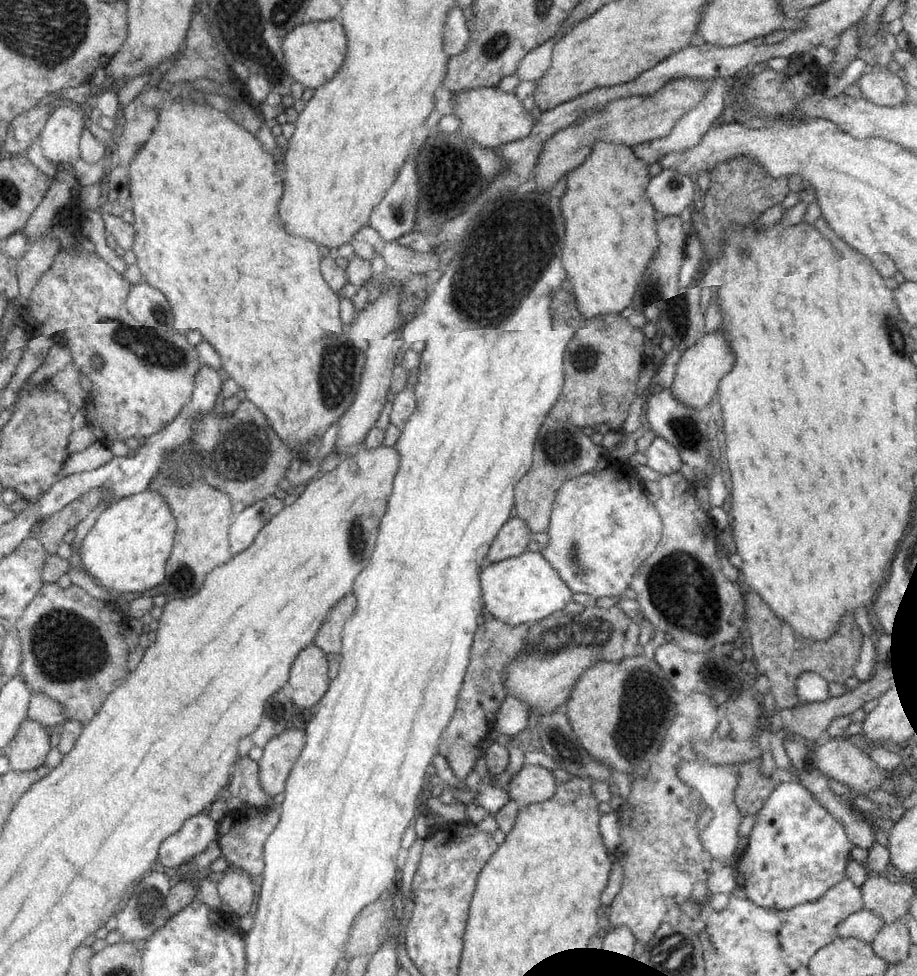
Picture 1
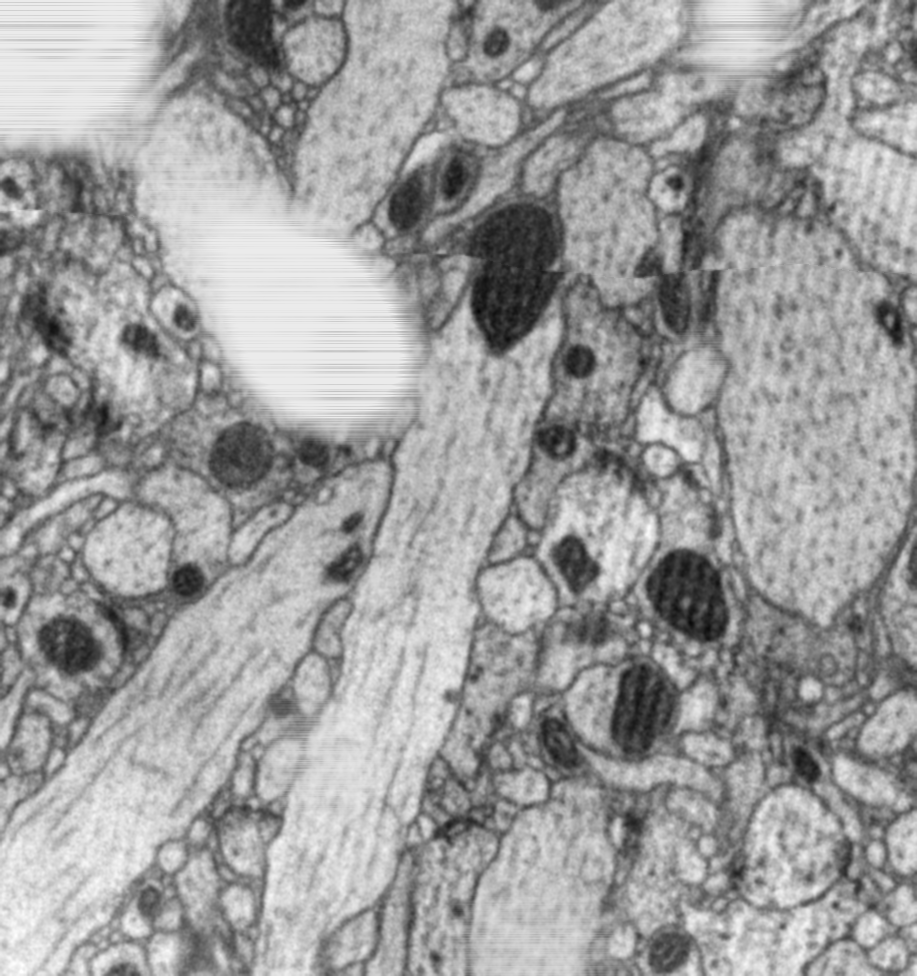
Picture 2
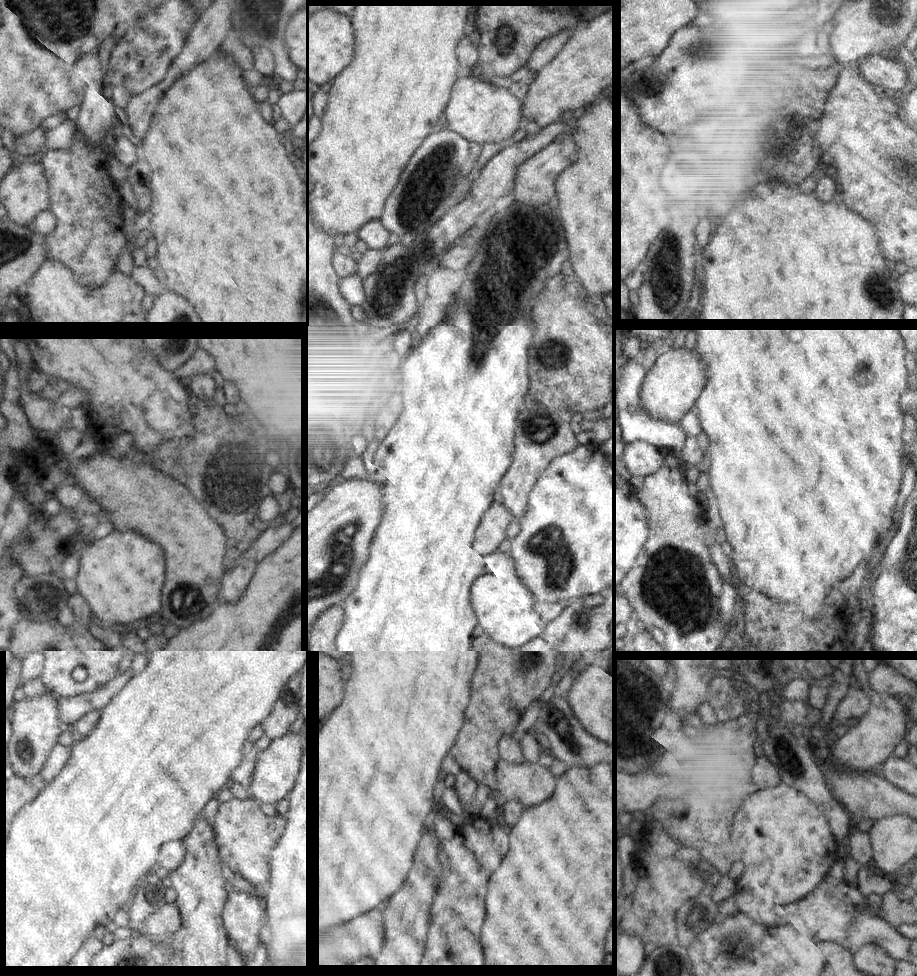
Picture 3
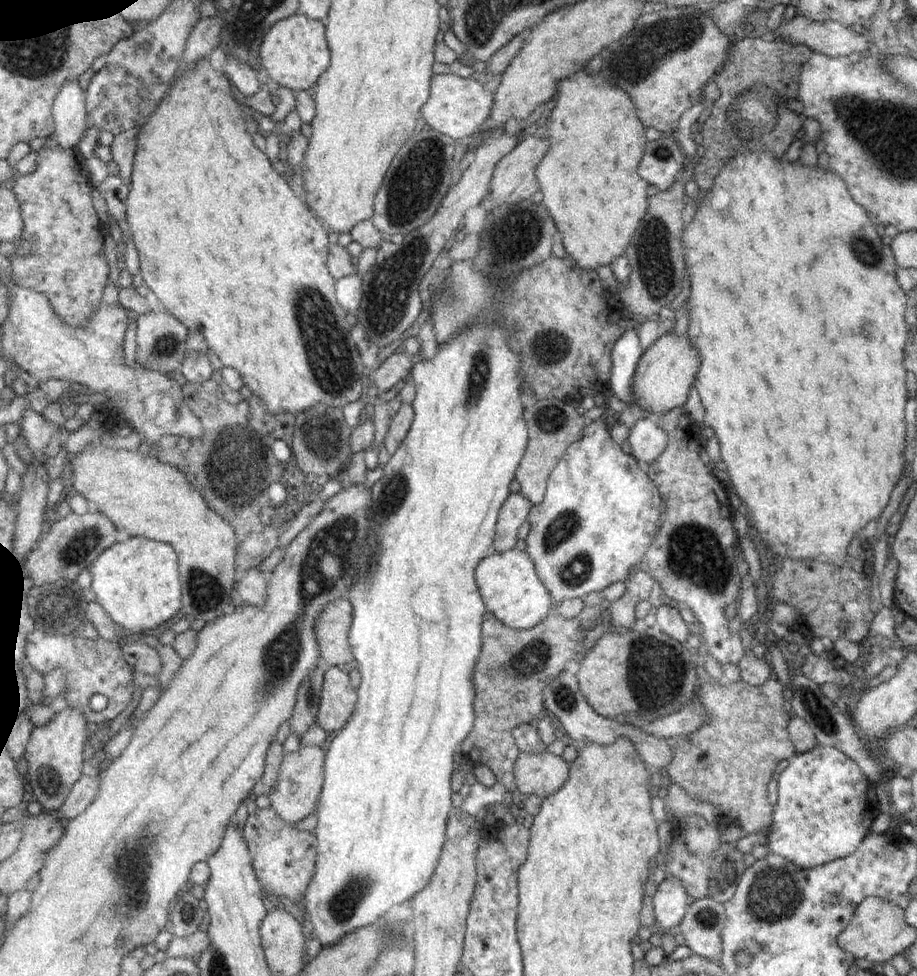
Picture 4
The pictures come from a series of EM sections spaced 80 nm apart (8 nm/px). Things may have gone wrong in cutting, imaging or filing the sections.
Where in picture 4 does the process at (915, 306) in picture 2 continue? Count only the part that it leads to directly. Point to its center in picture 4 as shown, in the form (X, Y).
(913, 249)

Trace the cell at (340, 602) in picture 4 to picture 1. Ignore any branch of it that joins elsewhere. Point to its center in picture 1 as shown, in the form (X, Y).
(332, 635)

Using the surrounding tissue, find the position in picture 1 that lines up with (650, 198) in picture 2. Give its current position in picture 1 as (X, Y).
(649, 200)

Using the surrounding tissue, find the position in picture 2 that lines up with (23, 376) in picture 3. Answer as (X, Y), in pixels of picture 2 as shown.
(31, 355)

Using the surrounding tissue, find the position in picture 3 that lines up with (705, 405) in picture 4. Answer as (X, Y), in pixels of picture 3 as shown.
(699, 433)

